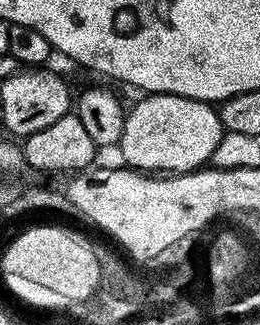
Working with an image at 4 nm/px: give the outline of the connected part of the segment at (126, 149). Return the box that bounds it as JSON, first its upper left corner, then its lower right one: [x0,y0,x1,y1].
[117,94,225,173]

